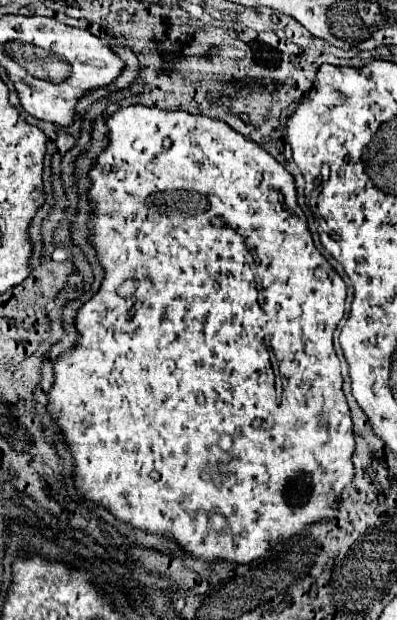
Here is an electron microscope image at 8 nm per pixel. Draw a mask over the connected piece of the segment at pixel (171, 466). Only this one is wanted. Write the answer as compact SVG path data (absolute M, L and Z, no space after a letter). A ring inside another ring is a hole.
M137 104L121 108L107 118L107 128L109 148L89 172L93 180L89 200L95 204L95 212L91 214L91 240L105 268L105 280L101 290L77 312L79 344L55 364L55 384L49 390L47 410L55 416L69 442L69 452L75 458L75 484L81 496L99 502L115 518L131 522L135 528L169 536L189 554L209 564L213 560L247 564L275 552L305 526L321 518L333 518L339 494L353 480L353 424L341 390L339 358L333 348L333 332L343 318L345 282L315 248L305 218L297 216L299 206L287 208L283 202L285 196L297 196L293 176L261 146L249 142L225 122L201 114L167 112ZM129 278L135 278L139 288L131 298L121 298L117 288ZM133 306L139 306L139 316L129 316ZM197 392L205 396L205 404L197 404ZM221 434L231 434L235 452L219 448Z

